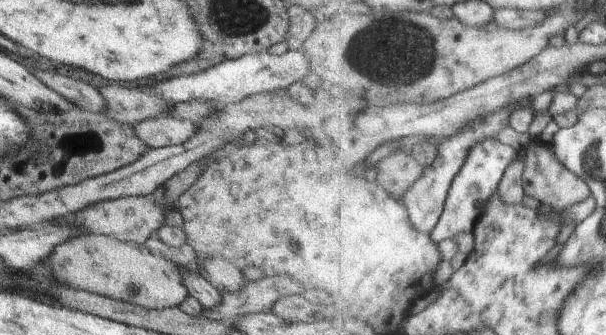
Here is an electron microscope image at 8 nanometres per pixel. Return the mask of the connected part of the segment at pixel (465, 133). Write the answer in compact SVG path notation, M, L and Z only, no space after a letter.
M522 99L520 103L512 103L508 105L506 109L502 109L500 113L492 113L484 119L476 119L470 127L458 131L456 135L448 137L448 139L443 139L441 142L437 143L438 153L431 166L428 166L424 170L424 175L416 181L415 187L412 187L410 191L405 193L402 198L403 204L408 210L408 219L410 223L422 231L422 233L430 233L438 225L442 213L444 213L447 197L454 181L454 177L460 173L460 169L464 167L466 159L468 159L468 153L472 149L472 145L480 143L480 141L486 141L490 137L495 138L500 131L504 131L508 125L510 125L510 117L516 109L520 107L526 107L526 105L534 104L533 99Z

